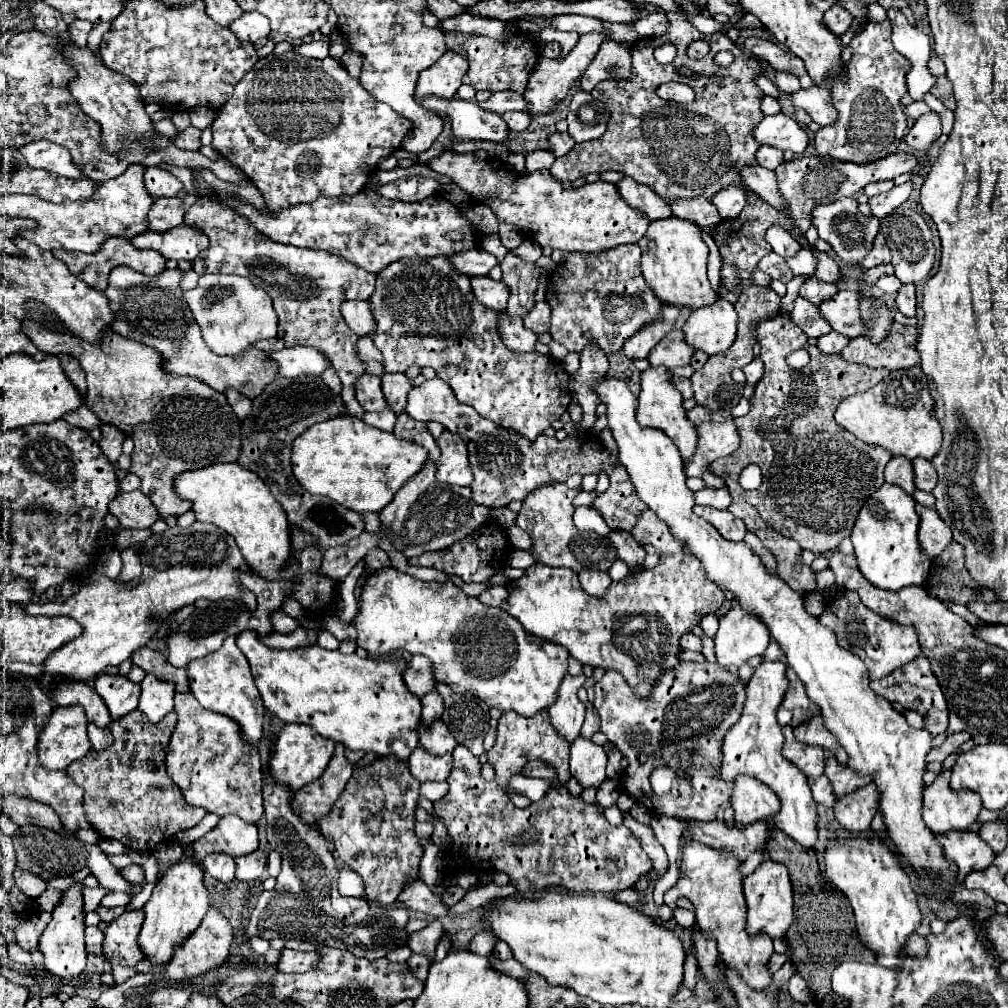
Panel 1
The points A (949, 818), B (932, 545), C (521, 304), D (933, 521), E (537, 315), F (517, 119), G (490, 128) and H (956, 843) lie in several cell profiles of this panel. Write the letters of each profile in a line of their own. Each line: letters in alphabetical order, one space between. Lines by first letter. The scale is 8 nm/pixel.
A
B D
C
E
F
G
H

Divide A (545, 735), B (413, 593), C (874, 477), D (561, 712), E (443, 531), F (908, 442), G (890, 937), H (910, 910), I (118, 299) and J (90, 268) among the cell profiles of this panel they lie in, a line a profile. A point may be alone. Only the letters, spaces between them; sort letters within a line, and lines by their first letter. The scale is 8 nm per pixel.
A
B
C
D
E
F
G H
I
J

